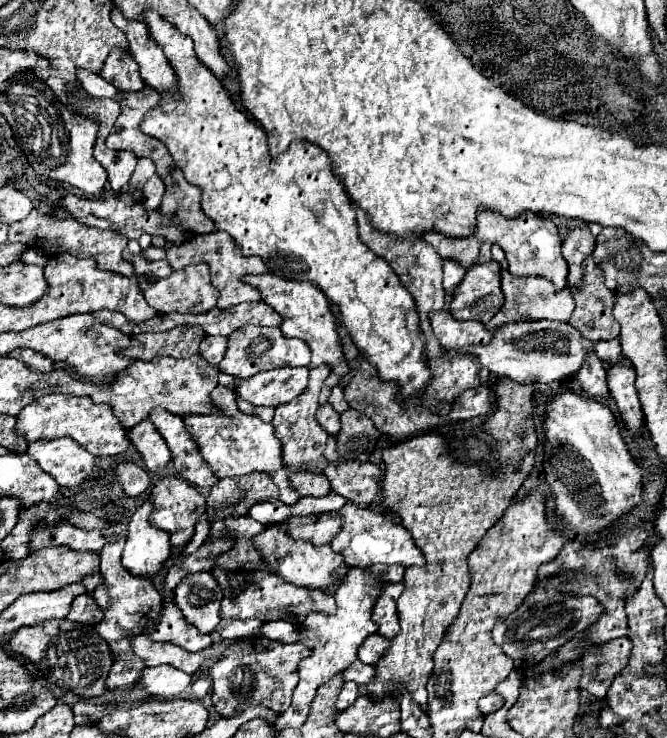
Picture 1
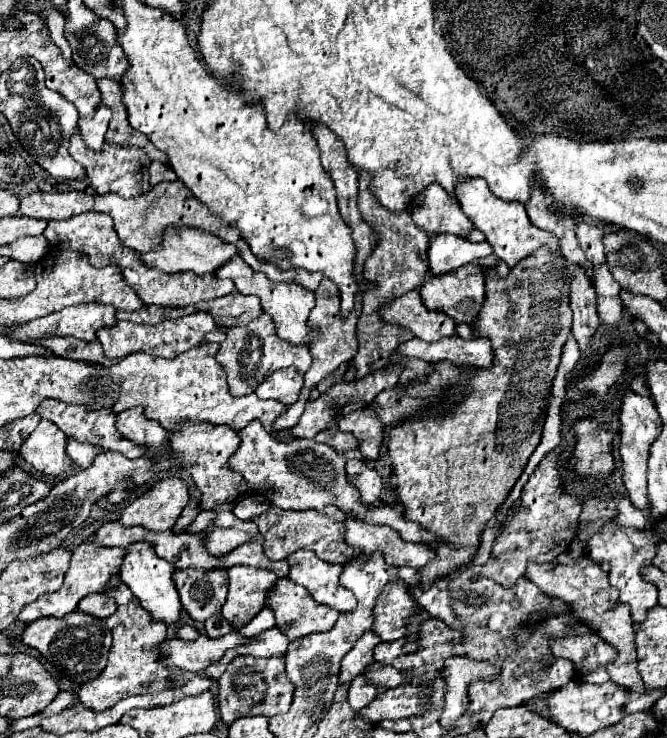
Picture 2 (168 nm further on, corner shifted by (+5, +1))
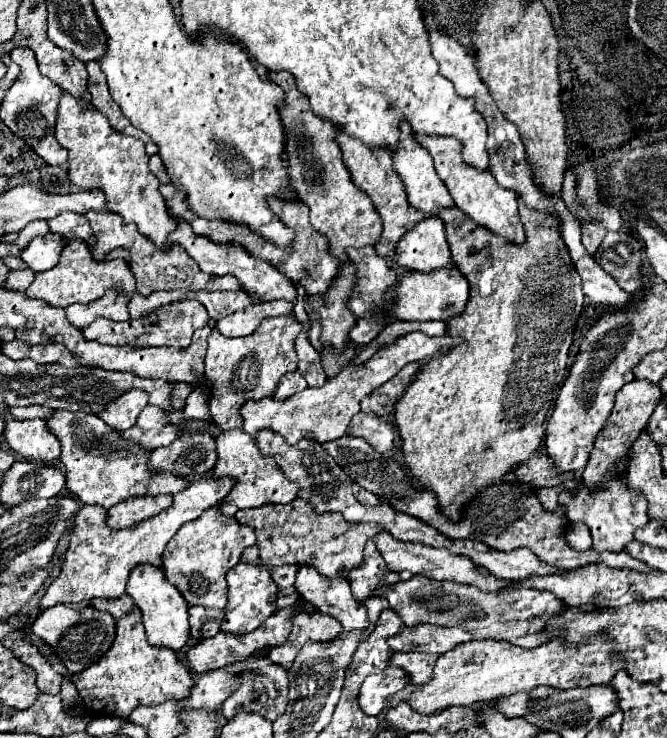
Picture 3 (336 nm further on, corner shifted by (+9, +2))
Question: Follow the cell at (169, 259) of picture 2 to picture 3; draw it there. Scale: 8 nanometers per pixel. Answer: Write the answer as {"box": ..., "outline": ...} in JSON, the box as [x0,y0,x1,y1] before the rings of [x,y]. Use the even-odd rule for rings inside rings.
{"box":[55,92,177,248],"outline":[[[67,92],[61,94],[55,138],[63,148],[69,150],[67,166],[69,178],[75,186],[85,191],[103,190],[109,200],[111,212],[123,216],[127,224],[137,224],[139,234],[153,240],[157,248],[167,244],[167,236],[177,228],[177,220],[167,214],[165,200],[159,192],[159,180],[151,174],[147,166],[149,156],[145,154],[145,146],[141,140],[115,132],[101,112],[97,112],[93,106],[81,108],[77,100],[73,100]],[[135,150],[139,150],[139,158]]]}

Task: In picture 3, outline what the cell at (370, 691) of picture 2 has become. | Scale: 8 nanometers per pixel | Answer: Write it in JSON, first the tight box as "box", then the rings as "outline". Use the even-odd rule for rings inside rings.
{"box":[357,666,409,716],"outline":[[[389,666],[383,672],[367,676],[365,682],[361,684],[359,698],[357,698],[361,710],[369,716],[377,716],[383,710],[385,698],[389,694],[401,690],[407,682],[409,682],[409,678],[405,676],[405,672],[395,666]]]}

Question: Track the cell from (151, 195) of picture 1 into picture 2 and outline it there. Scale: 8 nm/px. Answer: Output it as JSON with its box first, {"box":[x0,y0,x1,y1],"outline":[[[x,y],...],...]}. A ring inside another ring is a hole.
{"box":[149,161,177,185],"outline":[[[153,161],[151,167],[149,167],[149,173],[151,173],[151,185],[157,185],[161,181],[175,181],[177,175],[173,173],[173,169],[161,161]]]}

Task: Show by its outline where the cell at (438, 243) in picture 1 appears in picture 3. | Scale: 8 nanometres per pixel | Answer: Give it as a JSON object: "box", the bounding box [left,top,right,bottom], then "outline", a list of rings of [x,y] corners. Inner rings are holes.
{"box":[393,124,453,218],"outline":[[[401,124],[401,138],[399,138],[399,150],[393,152],[393,166],[399,174],[399,178],[403,180],[405,184],[405,192],[407,192],[407,198],[409,198],[409,204],[423,212],[427,218],[429,216],[435,216],[433,212],[439,210],[439,208],[453,208],[453,200],[445,188],[445,184],[441,182],[441,178],[437,176],[435,168],[433,168],[433,158],[429,156],[429,152],[425,152],[425,148],[417,142],[413,130],[409,124]]]}

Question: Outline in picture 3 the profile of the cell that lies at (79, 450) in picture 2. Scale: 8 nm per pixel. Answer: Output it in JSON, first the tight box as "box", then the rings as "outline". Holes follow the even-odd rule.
{"box":[47,410,187,508],"outline":[[[57,410],[47,420],[49,430],[61,442],[61,462],[65,464],[67,488],[83,502],[111,508],[131,496],[159,496],[177,494],[187,482],[173,474],[153,474],[145,468],[149,452],[137,448],[129,440],[121,440],[119,432],[109,428],[99,416],[87,412],[61,412]]]}

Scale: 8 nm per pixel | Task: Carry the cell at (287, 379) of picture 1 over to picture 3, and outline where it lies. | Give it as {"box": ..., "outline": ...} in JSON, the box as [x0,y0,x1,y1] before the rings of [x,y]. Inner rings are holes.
{"box":[273,372,307,400],"outline":[[[289,372],[289,374],[285,374],[281,380],[279,380],[279,384],[277,384],[277,388],[275,388],[275,392],[273,392],[273,398],[275,400],[285,400],[285,398],[291,398],[293,394],[297,394],[297,392],[301,392],[301,390],[305,390],[307,388],[307,382],[305,382],[305,378],[301,376],[301,372]]]}

